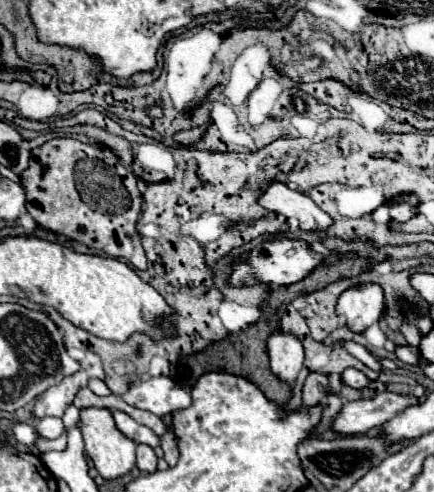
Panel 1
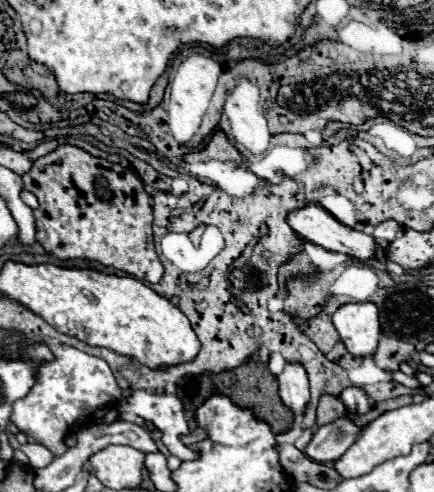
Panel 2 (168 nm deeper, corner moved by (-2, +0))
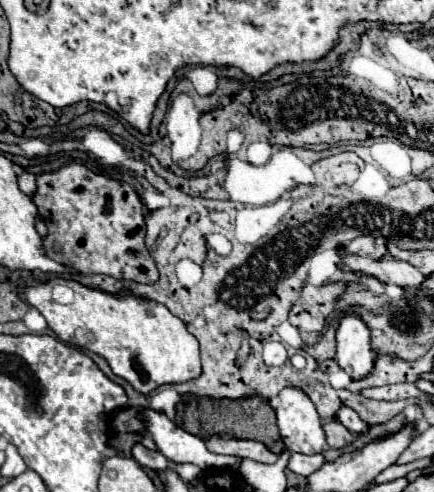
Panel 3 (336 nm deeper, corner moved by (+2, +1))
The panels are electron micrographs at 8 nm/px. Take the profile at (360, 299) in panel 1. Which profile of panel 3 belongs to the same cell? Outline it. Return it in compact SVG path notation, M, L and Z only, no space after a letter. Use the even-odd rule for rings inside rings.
M348 314L340 320L336 330L338 366L350 374L352 380L366 378L374 368L374 352L370 348L368 326L356 314Z

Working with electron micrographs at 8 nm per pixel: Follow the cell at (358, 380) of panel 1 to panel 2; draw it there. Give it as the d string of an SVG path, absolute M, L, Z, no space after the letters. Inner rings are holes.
M346 387L342 391L340 399L344 401L344 405L346 405L346 409L350 413L366 413L370 409L370 405L372 405L366 391L360 389L360 387Z

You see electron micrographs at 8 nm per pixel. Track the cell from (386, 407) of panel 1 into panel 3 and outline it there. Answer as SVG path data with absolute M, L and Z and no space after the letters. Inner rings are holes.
M292 454L288 460L288 470L300 476L310 476L324 464L324 456L304 456L304 454Z

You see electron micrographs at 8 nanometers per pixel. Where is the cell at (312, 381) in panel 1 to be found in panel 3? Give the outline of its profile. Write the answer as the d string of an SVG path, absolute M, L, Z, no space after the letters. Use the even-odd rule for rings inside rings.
M328 420L324 422L324 430L326 430L326 438L328 438L328 446L334 450L344 448L346 444L354 442L354 436L338 422L338 420Z

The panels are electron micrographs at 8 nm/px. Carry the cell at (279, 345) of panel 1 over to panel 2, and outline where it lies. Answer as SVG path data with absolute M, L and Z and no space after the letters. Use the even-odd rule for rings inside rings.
M286 361L284 371L278 375L278 387L280 387L280 397L284 405L288 405L296 415L302 415L310 399L304 365L296 361Z

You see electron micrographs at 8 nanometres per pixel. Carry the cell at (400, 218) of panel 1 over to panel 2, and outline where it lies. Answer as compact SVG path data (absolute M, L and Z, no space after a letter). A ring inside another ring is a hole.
M386 219L384 223L378 225L378 229L374 231L374 237L376 237L378 241L382 241L382 243L390 243L390 241L394 241L396 237L400 237L402 231L404 231L404 225L400 225L400 223L394 221L394 219Z

